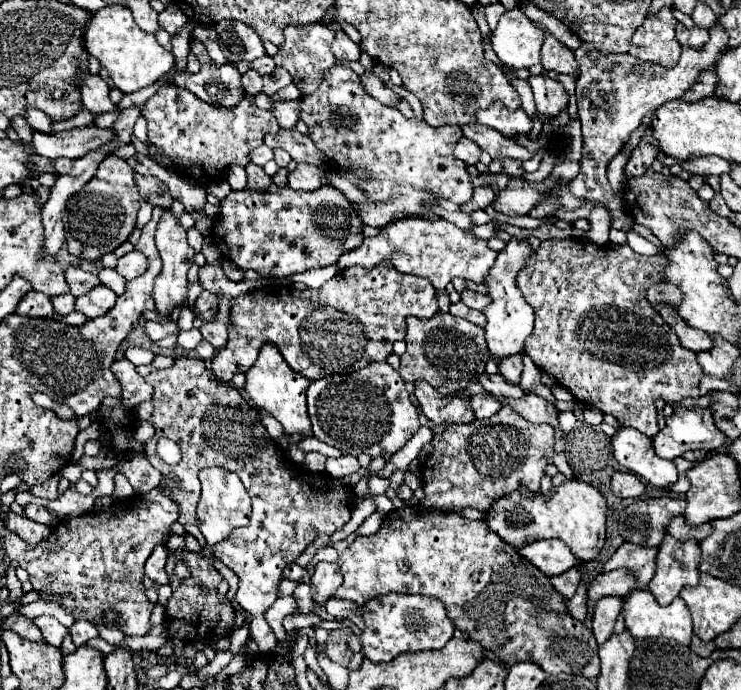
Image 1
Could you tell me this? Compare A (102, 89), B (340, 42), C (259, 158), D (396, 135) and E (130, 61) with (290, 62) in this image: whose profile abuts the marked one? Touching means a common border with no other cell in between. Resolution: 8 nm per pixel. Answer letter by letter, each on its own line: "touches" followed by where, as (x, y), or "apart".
A: apart
B: touches (330, 48)
C: apart
D: touches (320, 82)
E: apart

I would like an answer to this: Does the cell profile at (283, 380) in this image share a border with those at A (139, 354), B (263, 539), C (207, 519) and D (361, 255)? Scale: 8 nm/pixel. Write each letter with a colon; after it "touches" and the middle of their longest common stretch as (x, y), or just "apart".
A: apart
B: touches (249, 399)
C: apart
D: apart

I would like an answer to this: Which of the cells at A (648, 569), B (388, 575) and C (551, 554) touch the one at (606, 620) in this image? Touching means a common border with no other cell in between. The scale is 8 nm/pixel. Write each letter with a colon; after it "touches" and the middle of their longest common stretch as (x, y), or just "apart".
A: apart
B: touches (594, 637)
C: apart

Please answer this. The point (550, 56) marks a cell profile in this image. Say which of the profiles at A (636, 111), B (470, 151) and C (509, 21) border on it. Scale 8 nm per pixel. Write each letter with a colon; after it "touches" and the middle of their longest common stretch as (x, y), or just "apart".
A: touches (577, 64)
B: apart
C: touches (540, 48)

